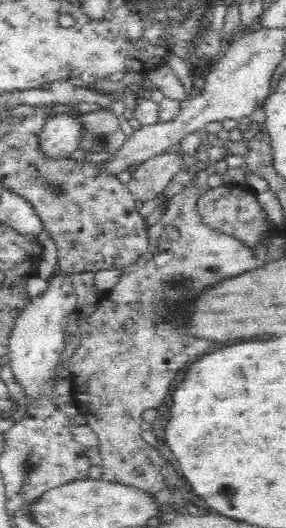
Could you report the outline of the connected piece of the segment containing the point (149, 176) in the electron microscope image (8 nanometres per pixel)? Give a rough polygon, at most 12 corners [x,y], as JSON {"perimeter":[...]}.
{"perimeter":[[164,151],[132,170],[135,200],[160,196],[182,169],[182,152]]}

